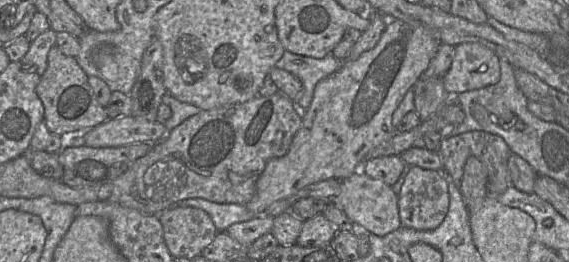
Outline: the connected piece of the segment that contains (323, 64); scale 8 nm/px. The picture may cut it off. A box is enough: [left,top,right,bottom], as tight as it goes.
[275,50,343,111]

